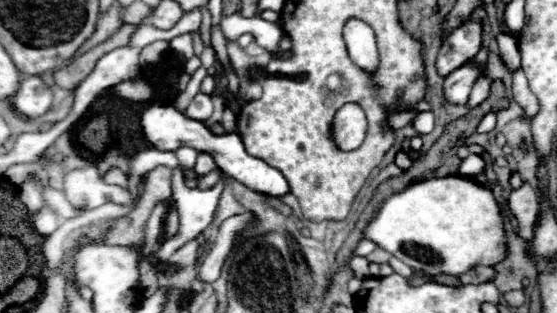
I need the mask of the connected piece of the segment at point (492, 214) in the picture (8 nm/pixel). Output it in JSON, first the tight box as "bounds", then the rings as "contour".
{"bounds":[364,175,506,275],"contour":[[[462,175],[416,181],[392,193],[368,221],[364,239],[428,275],[460,275],[472,265],[494,265],[506,257],[500,211],[492,191]]]}

